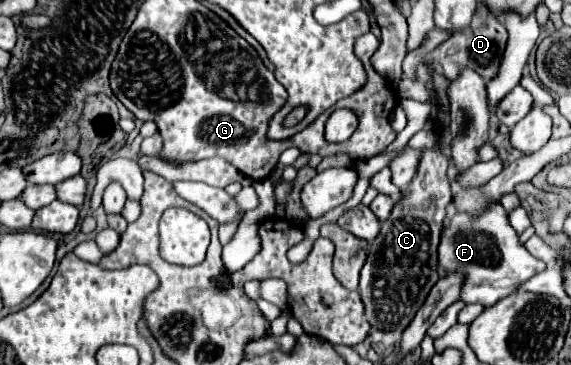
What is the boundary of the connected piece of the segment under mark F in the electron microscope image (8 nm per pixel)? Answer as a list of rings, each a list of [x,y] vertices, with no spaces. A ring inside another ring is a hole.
[[[500,203],[488,205],[480,215],[472,213],[454,213],[440,235],[438,245],[438,273],[462,273],[464,281],[460,287],[460,301],[480,303],[484,307],[494,305],[496,301],[512,295],[520,283],[544,271],[544,261],[532,257],[526,247],[520,243],[518,233],[512,229],[508,215]],[[482,219],[498,221],[500,225],[482,225]]]

